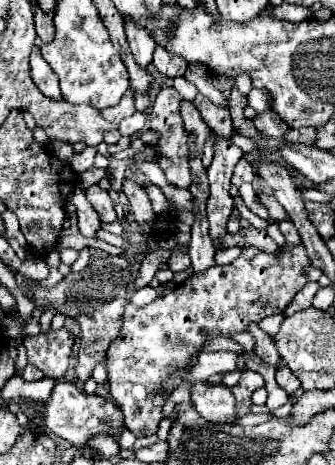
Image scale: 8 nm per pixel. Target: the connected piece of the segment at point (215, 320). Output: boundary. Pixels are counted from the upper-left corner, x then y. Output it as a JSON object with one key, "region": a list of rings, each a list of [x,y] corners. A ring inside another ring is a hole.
{"region":[[[286,243],[286,247],[280,247],[274,253],[262,253],[256,247],[244,247],[242,255],[230,265],[210,267],[200,275],[194,273],[190,279],[186,279],[186,283],[178,285],[170,295],[158,297],[144,307],[136,307],[132,303],[126,305],[126,317],[122,319],[122,329],[108,349],[110,395],[124,413],[126,429],[130,429],[136,437],[154,435],[158,429],[158,423],[162,421],[164,399],[156,393],[156,383],[152,383],[150,377],[166,377],[176,367],[186,367],[190,357],[198,353],[200,345],[210,335],[230,335],[230,333],[246,331],[250,321],[260,323],[260,319],[268,315],[282,313],[290,305],[294,295],[308,283],[308,277],[306,277],[308,265],[310,265],[310,257],[306,253],[306,247],[300,243],[298,245]]]}

